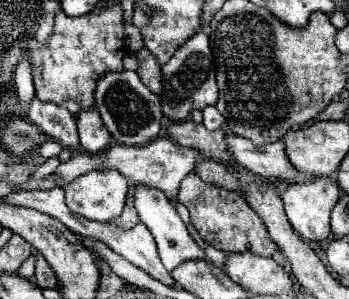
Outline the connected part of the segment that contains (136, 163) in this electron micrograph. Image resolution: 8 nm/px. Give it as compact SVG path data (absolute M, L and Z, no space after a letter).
M157 138L152 144L144 144L144 146L110 146L106 152L102 154L76 154L72 156L68 162L60 162L60 166L56 168L56 176L60 176L58 186L64 188L66 184L70 184L72 180L76 180L78 176L92 172L92 170L100 170L100 168L114 168L118 170L122 176L126 176L128 180L134 180L136 184L144 184L156 190L162 190L166 194L166 198L174 204L182 221L187 224L190 223L190 214L188 209L178 202L178 188L180 182L184 180L184 176L194 168L196 160L204 158L198 150L194 148L184 148L184 146L173 143L167 138Z

